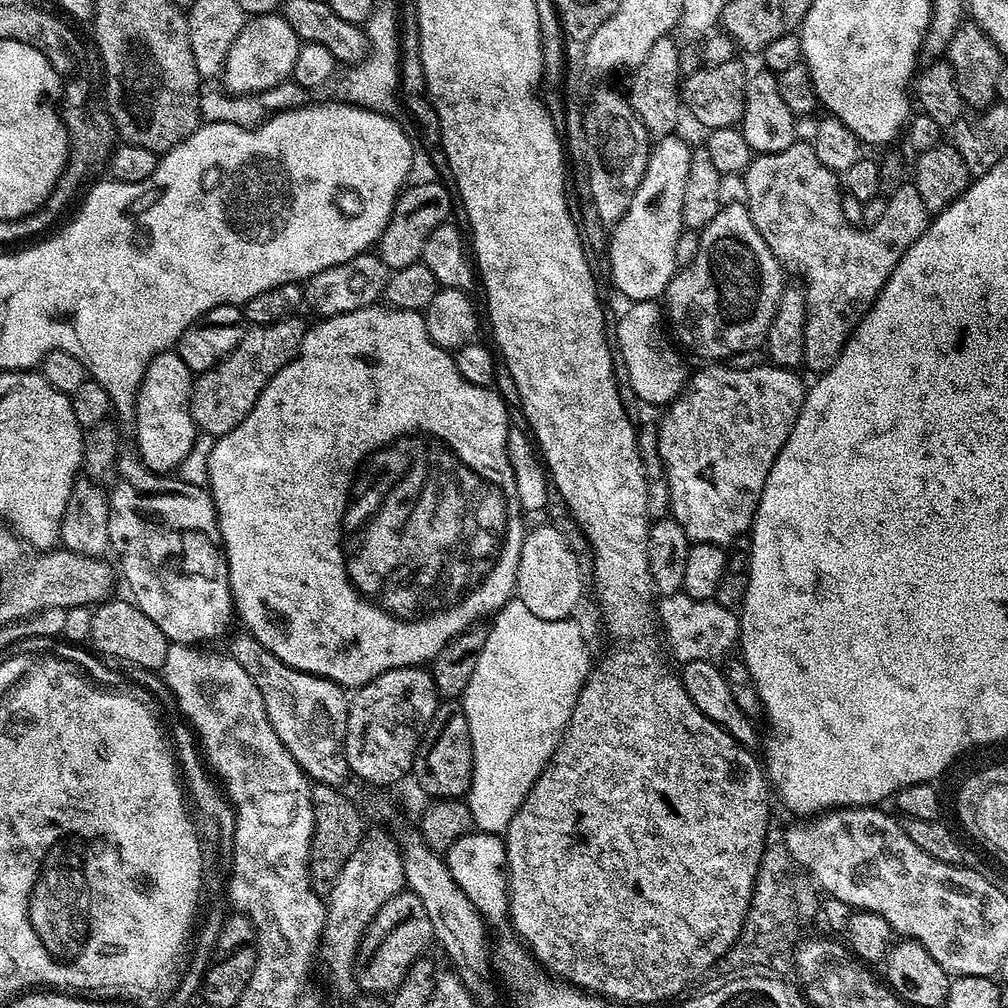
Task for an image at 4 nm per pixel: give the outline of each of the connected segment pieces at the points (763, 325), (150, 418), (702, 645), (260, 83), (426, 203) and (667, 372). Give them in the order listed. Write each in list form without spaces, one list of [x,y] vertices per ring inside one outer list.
[[[725,203],[720,212],[714,214],[712,221],[704,225],[699,236],[700,245],[697,246],[692,261],[685,268],[683,265],[672,277],[662,300],[663,303],[668,303],[666,320],[670,328],[672,323],[672,328],[676,331],[675,339],[680,344],[684,343],[690,351],[705,356],[708,359],[705,361],[724,362],[739,352],[760,348],[767,341],[778,298],[786,287],[785,273],[774,258],[770,246],[766,246],[762,234],[758,234],[758,226],[754,226],[743,203]]]
[[[175,350],[158,354],[150,362],[140,383],[136,399],[135,451],[151,472],[171,473],[190,454],[198,429],[192,420],[192,385],[194,374]]]
[[[683,590],[672,596],[663,597],[658,604],[658,628],[662,640],[668,643],[667,651],[672,651],[673,661],[689,660],[719,661],[719,656],[727,657],[728,651],[737,647],[740,639],[740,617],[733,609],[716,603],[715,599],[695,600]]]
[[[283,14],[251,17],[226,54],[222,69],[223,87],[234,96],[251,96],[277,88],[291,77],[301,43]]]
[[[439,182],[431,183],[405,187],[396,198],[378,241],[379,258],[389,270],[417,263],[423,257],[426,238],[430,238],[430,233],[438,230],[438,226],[449,223],[451,216],[448,215],[454,208],[454,202]]]
[[[635,301],[618,322],[614,336],[618,338],[618,350],[626,362],[628,383],[641,403],[666,406],[681,394],[688,381],[681,356],[674,348],[675,343],[664,332],[664,314],[655,301]]]

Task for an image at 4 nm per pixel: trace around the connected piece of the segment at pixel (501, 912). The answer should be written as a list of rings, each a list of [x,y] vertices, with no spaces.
[[[467,832],[454,846],[450,846],[446,853],[448,869],[462,886],[466,898],[474,902],[485,921],[509,919],[508,914],[508,859],[504,849],[504,841],[499,835],[490,832]]]

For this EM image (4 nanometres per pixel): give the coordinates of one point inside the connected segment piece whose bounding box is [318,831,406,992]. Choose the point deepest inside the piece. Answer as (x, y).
(373, 874)

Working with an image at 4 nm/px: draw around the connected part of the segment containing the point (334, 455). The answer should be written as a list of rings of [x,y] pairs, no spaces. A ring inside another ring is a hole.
[[[371,306],[337,316],[329,316],[316,323],[318,324],[313,323],[309,327],[297,356],[285,368],[278,370],[278,374],[274,374],[274,378],[270,378],[267,386],[260,391],[260,397],[254,402],[254,410],[250,410],[250,414],[246,414],[246,418],[241,424],[234,426],[234,430],[230,430],[225,436],[216,440],[214,450],[210,454],[207,487],[210,489],[212,502],[216,506],[216,522],[220,526],[220,543],[224,550],[224,556],[228,560],[228,581],[232,591],[234,612],[238,620],[245,624],[243,627],[286,666],[308,672],[310,675],[323,676],[345,690],[355,690],[368,684],[374,678],[378,678],[378,674],[386,674],[386,670],[427,665],[456,636],[460,636],[469,628],[479,625],[483,616],[485,618],[491,617],[499,612],[500,607],[513,599],[516,590],[516,575],[518,574],[518,558],[522,554],[526,523],[524,524],[523,518],[525,519],[525,517],[522,515],[522,509],[518,502],[513,470],[506,450],[506,438],[510,427],[510,421],[508,421],[509,405],[505,404],[492,388],[474,386],[470,382],[466,382],[466,378],[462,378],[462,374],[458,374],[458,366],[453,353],[434,346],[434,342],[430,342],[430,334],[426,334],[426,322],[421,313],[387,306]],[[416,433],[423,434],[425,437],[447,446],[467,468],[474,470],[474,474],[478,474],[503,492],[504,504],[508,507],[508,527],[504,530],[504,542],[500,546],[499,556],[489,568],[487,576],[479,581],[471,591],[461,595],[455,602],[449,603],[439,610],[421,615],[419,618],[401,618],[393,616],[391,612],[387,612],[379,604],[373,604],[371,600],[356,591],[344,565],[346,548],[342,543],[342,533],[345,531],[344,511],[350,503],[350,493],[354,488],[352,479],[355,478],[356,471],[358,471],[358,476],[362,465],[373,452],[379,452],[381,448],[391,444],[394,440]]]

